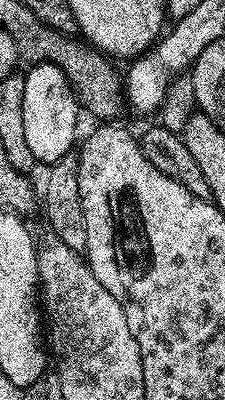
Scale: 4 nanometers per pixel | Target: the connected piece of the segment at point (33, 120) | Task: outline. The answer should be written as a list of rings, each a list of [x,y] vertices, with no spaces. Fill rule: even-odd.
[[[49,61],[33,64],[29,73],[23,74],[22,120],[25,123],[26,144],[36,163],[53,165],[62,155],[73,152],[76,141],[76,109],[78,102],[72,85],[57,65]]]

